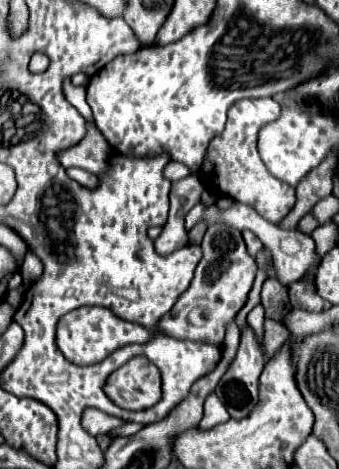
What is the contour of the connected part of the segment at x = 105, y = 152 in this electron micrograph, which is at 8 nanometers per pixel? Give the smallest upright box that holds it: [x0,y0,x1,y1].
[56,121,110,175]

